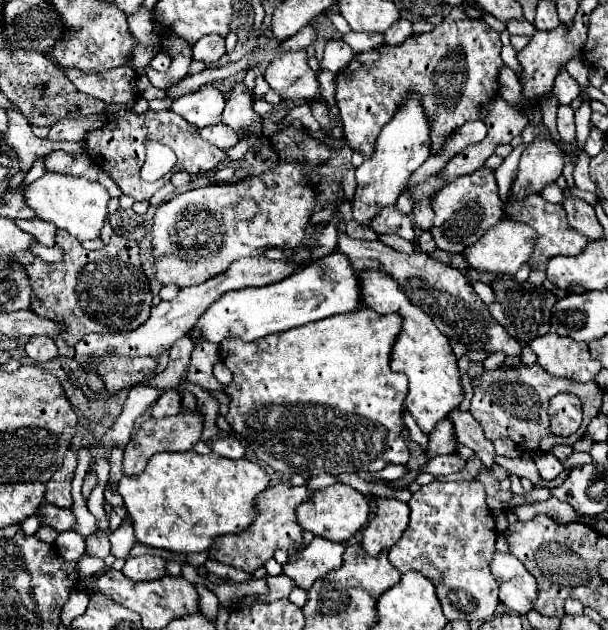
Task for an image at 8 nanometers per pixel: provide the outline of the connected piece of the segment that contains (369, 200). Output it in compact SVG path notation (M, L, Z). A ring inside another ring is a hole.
M414 96L408 98L406 106L402 106L398 114L384 126L384 130L376 140L376 150L372 158L356 168L358 188L352 206L354 220L362 226L370 226L372 218L376 218L376 214L382 208L394 206L398 196L406 190L410 174L416 168L420 168L428 156L430 156L430 128L428 128L428 120L424 118L424 110Z

